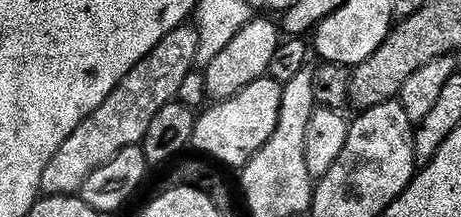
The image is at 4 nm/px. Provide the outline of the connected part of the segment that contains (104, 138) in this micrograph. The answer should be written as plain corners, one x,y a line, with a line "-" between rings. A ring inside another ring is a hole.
183,24
168,32
168,36
164,36
164,40
160,40
160,44
156,44
156,48
152,48
152,52
116,84
108,100
104,100
104,104
100,104
100,108
88,115
76,132
60,144
60,152
56,152
56,156
48,160
48,168
44,168
42,194
52,198
77,195
96,168
104,168
104,164
124,152
124,148
141,146
152,120
156,120
156,112
177,99
180,83
195,69
197,56
195,29

